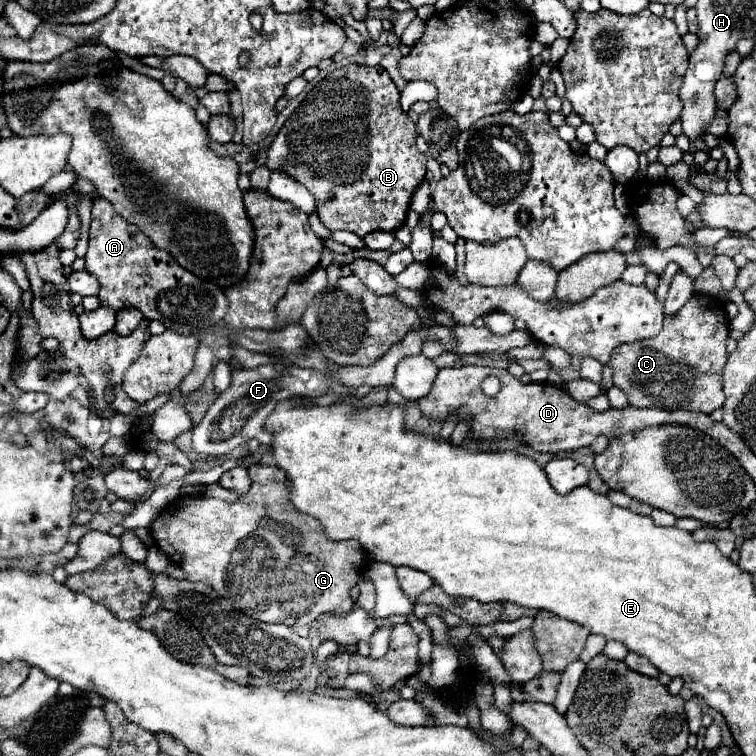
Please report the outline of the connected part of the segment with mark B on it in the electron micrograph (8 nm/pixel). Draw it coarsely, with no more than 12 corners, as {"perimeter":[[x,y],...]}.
{"perimeter":[[384,67],[328,73],[266,167],[330,229],[404,225],[426,175]]}

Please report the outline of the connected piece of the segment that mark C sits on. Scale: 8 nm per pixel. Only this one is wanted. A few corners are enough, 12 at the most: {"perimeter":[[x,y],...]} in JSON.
{"perimeter":[[698,293],[612,351],[632,407],[724,405],[728,317]]}

